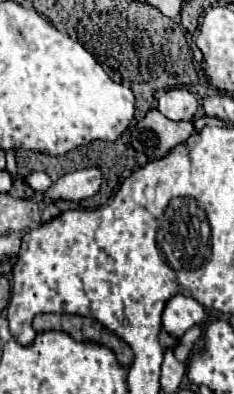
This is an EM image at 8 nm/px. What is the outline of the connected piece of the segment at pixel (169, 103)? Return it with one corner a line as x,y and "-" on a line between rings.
176,88
158,96
158,110
170,120
192,120
198,100
186,88

